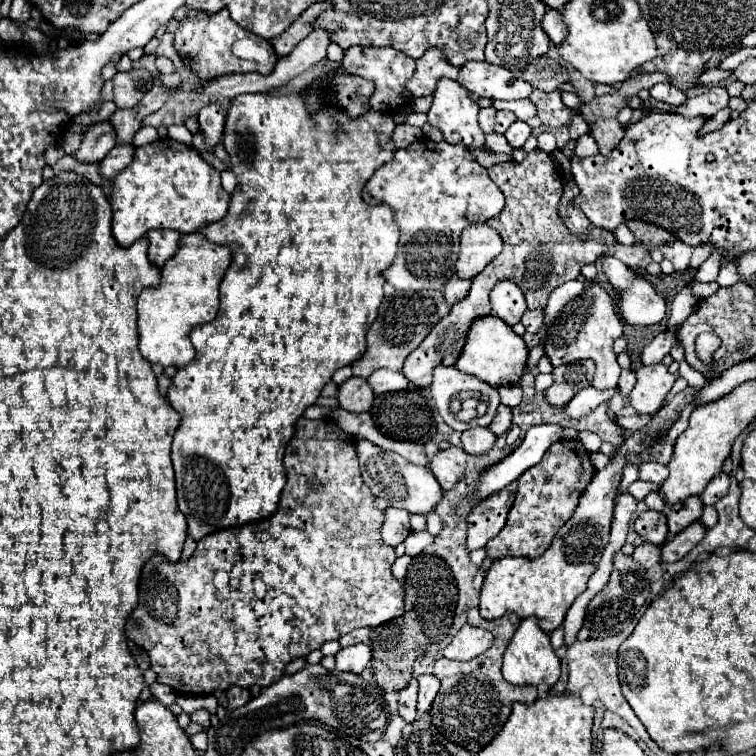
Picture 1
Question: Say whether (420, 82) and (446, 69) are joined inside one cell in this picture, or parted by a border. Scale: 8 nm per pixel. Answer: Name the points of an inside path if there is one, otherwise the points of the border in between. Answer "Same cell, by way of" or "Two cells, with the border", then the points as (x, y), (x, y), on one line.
Same cell, by way of (433, 73)

